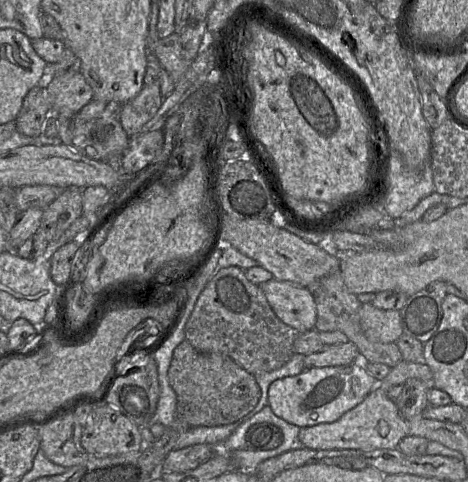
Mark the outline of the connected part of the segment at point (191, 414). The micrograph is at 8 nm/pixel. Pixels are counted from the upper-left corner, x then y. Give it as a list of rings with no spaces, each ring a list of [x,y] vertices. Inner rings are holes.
[[[187,340],[173,352],[168,380],[176,395],[176,421],[175,428],[167,429],[176,432],[237,422],[256,407],[261,397],[261,389],[252,374],[225,355],[196,350]]]

